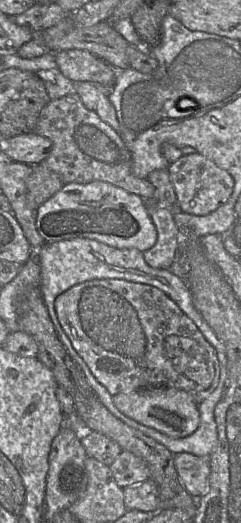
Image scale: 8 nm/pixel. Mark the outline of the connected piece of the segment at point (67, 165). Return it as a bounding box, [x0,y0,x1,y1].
[33,92,155,201]

